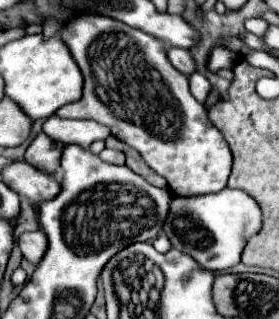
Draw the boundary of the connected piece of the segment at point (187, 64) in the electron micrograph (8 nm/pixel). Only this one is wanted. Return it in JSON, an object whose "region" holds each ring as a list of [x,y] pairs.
{"region":[[[170,48],[170,50],[168,50],[168,58],[170,58],[172,66],[174,66],[176,70],[180,70],[182,74],[190,76],[190,74],[196,72],[196,62],[194,62],[190,50],[184,50],[184,48]]]}

